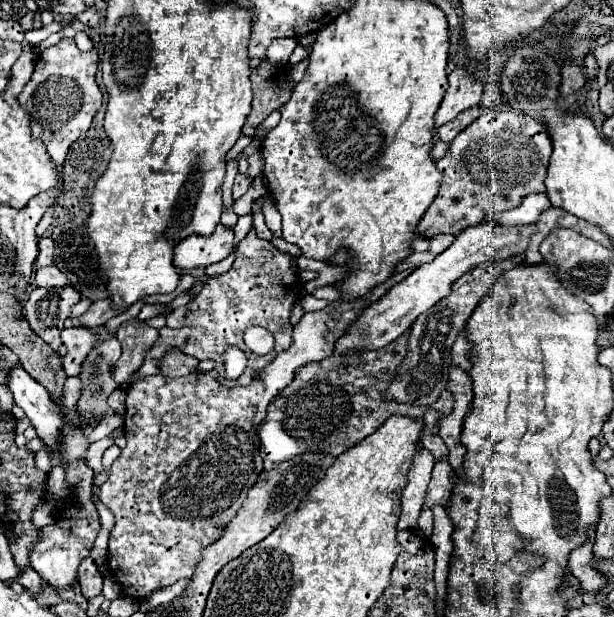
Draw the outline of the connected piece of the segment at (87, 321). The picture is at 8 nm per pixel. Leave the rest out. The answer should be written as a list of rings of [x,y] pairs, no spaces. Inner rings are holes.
[[[102,299],[102,301],[92,303],[92,307],[84,315],[78,317],[78,323],[82,327],[88,327],[88,329],[98,329],[106,319],[110,319],[110,317],[122,313],[122,311],[124,309],[112,309],[110,307],[110,301],[108,299]]]

